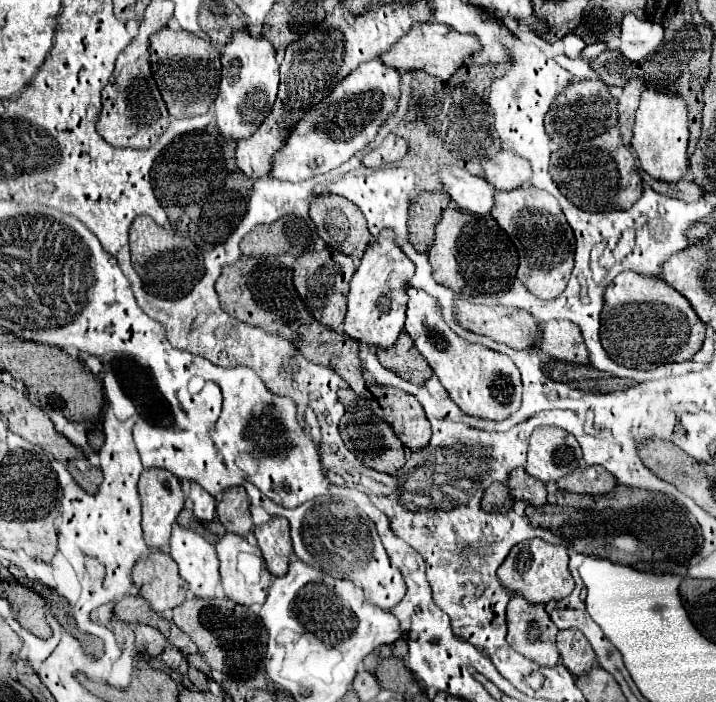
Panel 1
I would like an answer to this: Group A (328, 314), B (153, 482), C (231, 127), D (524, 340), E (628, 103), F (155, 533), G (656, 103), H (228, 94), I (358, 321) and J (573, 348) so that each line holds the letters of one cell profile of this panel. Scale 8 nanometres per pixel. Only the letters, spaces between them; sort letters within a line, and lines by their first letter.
A
B F
C H
D
E
G
I
J

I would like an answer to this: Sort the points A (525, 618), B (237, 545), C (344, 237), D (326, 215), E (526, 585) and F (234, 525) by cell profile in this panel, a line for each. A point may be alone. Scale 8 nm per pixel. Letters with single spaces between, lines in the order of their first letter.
A
B
C D
E
F

